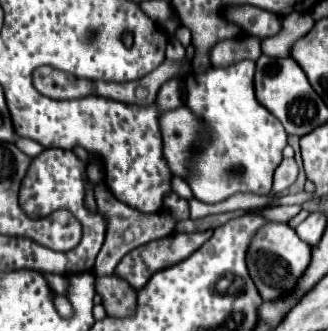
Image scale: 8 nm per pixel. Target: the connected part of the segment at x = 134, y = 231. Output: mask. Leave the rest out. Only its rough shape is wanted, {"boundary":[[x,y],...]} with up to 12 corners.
{"boundary":[[105,183],[95,201],[107,223],[95,275],[111,275],[139,245],[173,233],[167,213],[141,215]]}

